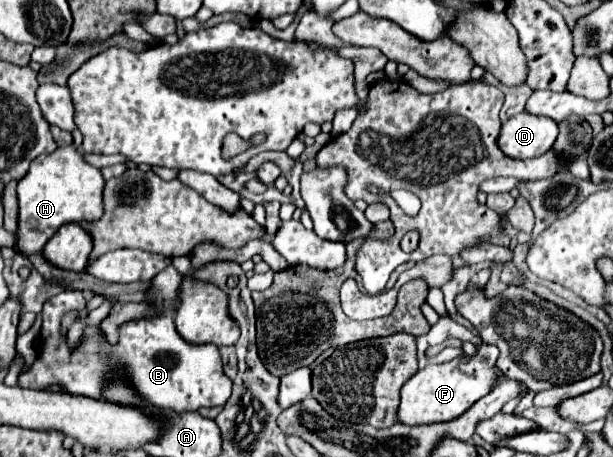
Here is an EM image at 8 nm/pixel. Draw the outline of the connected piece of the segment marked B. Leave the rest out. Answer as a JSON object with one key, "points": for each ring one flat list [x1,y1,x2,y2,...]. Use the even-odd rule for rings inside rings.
{"points":[[172,265,166,271,158,273,158,277,154,277,150,281,150,287,146,291,148,293,148,307,156,309,158,315,122,323,116,345,106,341,100,325,88,325,88,327,84,327,84,335,82,335,80,343,70,347,66,343,68,335,62,331,62,317,66,313,70,313,70,311,76,311,78,313,76,321,88,319,86,301,82,297,82,291,72,291,72,289,66,289,66,291,50,297,50,301,46,301,46,305,42,309,40,349,36,351,34,363,26,371,22,371,18,375,18,385,28,387,28,389,48,389,52,385,58,385,58,387,62,387,62,389,66,389,70,393,78,393,78,395,86,395,86,397,100,397,102,391,106,389,106,385,114,377,120,375,120,377,126,379,128,387,134,389,138,393,138,397,142,401,146,401,148,405,152,405,152,407,184,413,184,411,198,411,200,407,224,405,230,399,232,381,224,375,222,357,220,357,218,347,216,345,186,345,186,341,182,341,182,337,178,337,178,331,174,329,174,309,176,309,176,295,178,295,180,281,182,281,182,275]]}

